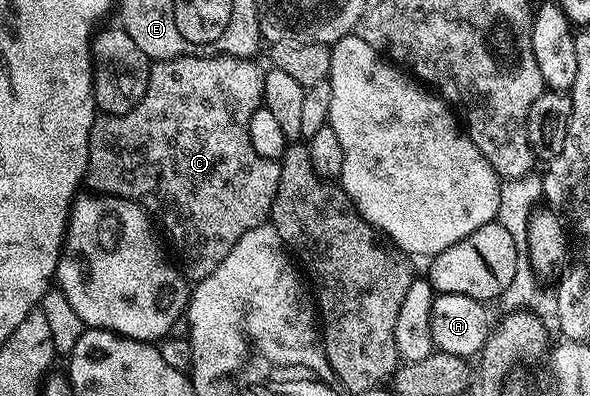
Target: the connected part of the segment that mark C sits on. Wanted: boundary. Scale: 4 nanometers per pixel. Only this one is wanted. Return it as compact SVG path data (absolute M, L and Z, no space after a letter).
M178 55L175 59L161 59L151 64L151 72L149 73L149 85L145 89L145 97L141 97L139 104L129 113L124 115L105 115L100 114L95 120L95 124L91 126L89 133L89 161L87 169L89 172L89 183L91 183L96 192L107 195L122 196L129 199L133 203L138 203L148 216L160 219L167 226L167 235L171 238L173 246L179 250L179 255L183 258L182 266L189 272L190 278L198 281L203 279L209 273L213 273L213 269L217 269L217 265L221 265L221 261L225 261L225 257L229 257L229 253L233 249L233 245L237 245L237 241L241 241L241 237L245 237L245 233L249 233L249 229L257 229L264 226L271 218L271 206L273 205L273 197L277 197L277 181L281 181L281 169L276 160L269 157L261 157L261 153L257 153L257 149L253 149L253 141L249 141L249 117L253 117L253 113L261 106L263 101L263 77L264 68L259 68L255 64L256 60L251 57L242 55Z

